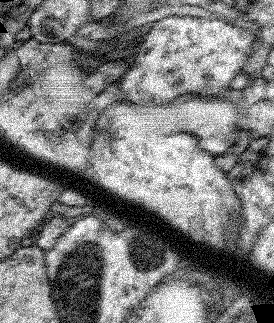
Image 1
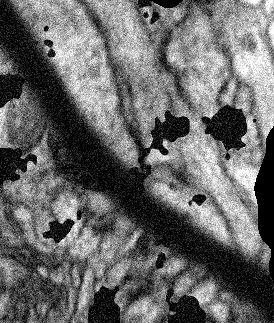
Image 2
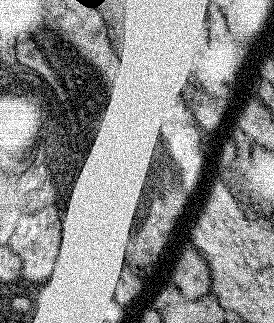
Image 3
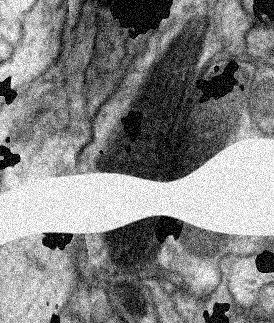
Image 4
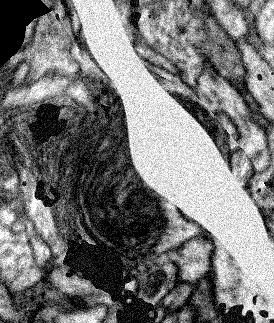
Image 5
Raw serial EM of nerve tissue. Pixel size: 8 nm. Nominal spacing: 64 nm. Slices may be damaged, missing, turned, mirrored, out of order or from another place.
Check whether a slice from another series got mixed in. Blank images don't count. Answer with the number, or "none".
1

